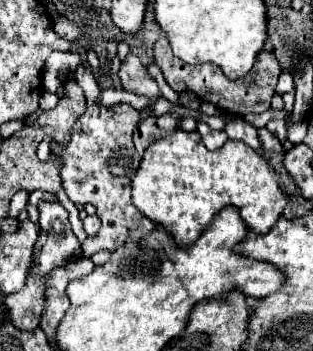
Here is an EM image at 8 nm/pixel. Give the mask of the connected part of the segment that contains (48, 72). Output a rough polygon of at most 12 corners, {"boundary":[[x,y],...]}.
{"boundary":[[55,51],[47,59],[43,86],[55,93],[64,74],[82,65],[78,53]]}

